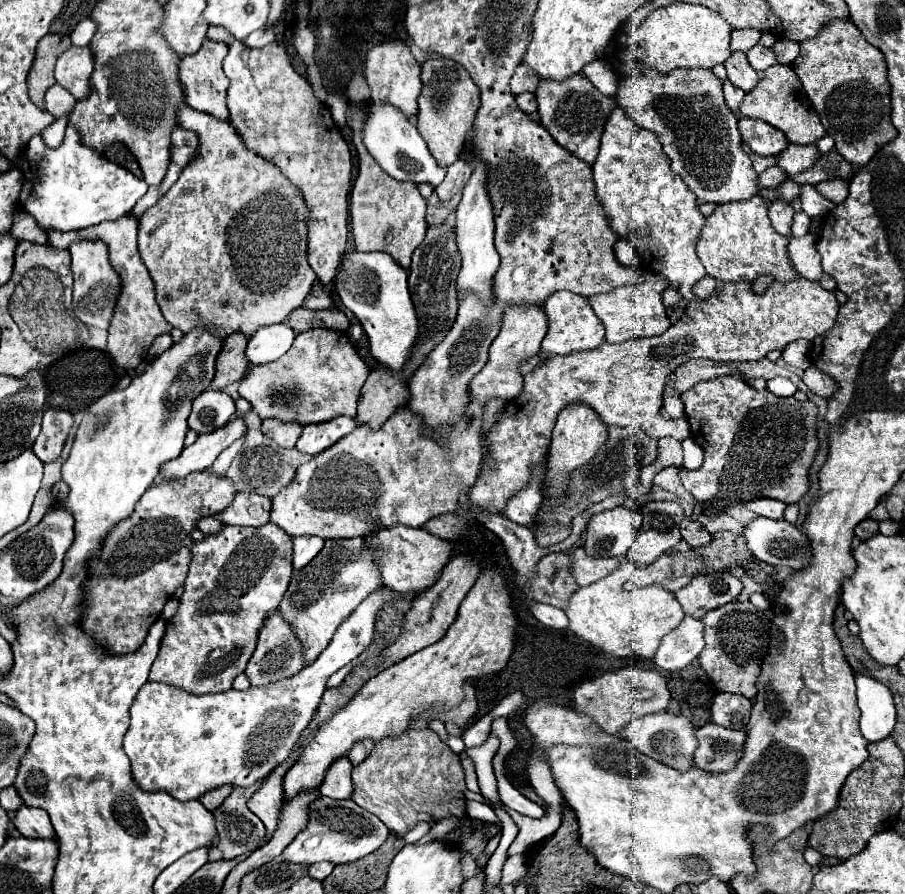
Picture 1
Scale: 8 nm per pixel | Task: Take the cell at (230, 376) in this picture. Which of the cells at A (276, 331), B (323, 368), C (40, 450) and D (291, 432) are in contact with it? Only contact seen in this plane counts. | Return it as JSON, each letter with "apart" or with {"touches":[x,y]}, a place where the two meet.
{"A":{"touches":[244,351]},"B":{"touches":[245,374]},"C":"apart","D":"apart"}

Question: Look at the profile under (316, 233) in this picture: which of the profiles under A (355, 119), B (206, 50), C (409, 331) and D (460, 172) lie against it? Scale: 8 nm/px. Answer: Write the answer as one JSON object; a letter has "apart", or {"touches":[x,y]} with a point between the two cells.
{"A":{"touches":[349,206]},"B":{"touches":[227,84]},"C":{"touches":[337,266]},"D":"apart"}

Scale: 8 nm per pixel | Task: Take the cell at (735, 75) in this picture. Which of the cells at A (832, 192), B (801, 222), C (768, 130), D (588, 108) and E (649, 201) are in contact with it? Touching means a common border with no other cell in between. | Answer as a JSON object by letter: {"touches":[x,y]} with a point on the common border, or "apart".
{"A":"apart","B":"apart","C":"apart","D":"apart","E":"apart"}

